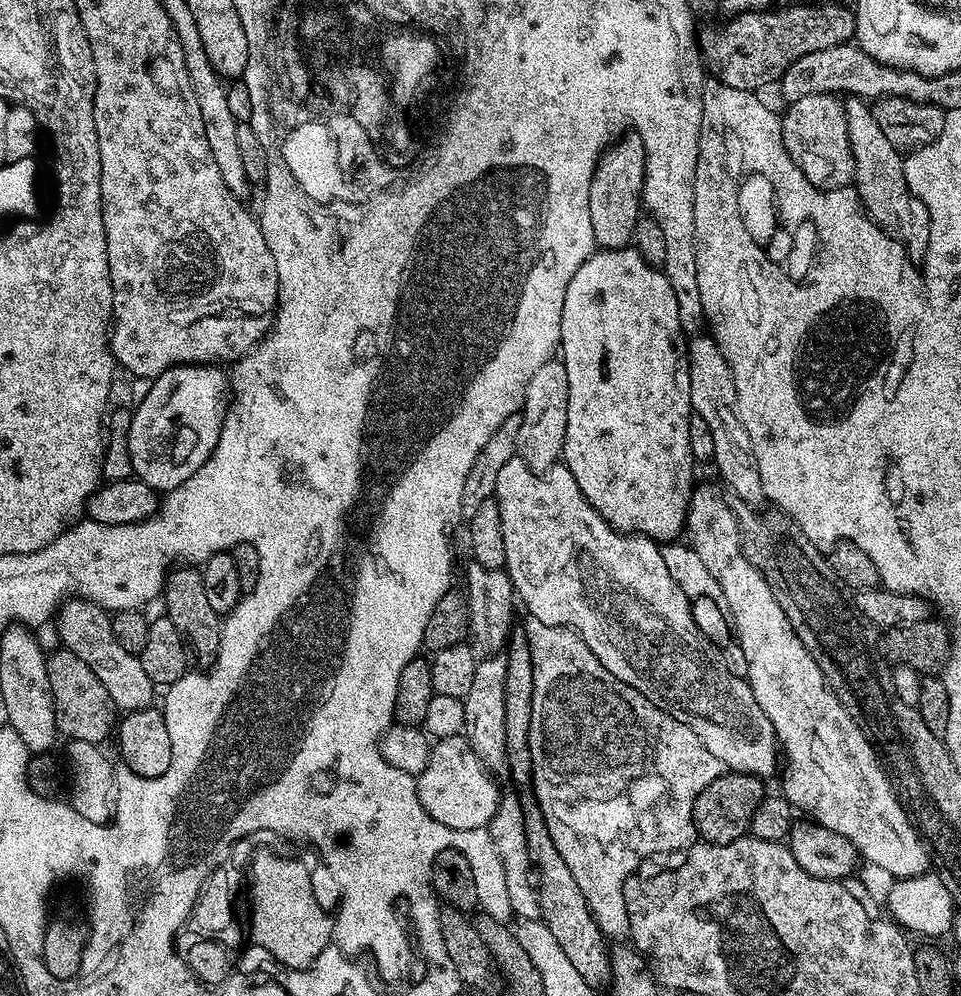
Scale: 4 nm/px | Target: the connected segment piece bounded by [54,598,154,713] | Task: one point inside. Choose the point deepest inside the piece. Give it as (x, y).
(85, 629)

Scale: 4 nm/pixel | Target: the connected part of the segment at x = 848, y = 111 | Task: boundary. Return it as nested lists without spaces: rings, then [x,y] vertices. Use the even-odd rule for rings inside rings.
[[[848,96],[843,106],[852,147],[852,161],[856,167],[854,187],[863,211],[868,213],[868,217],[880,227],[881,232],[904,247],[905,254],[913,262],[923,261],[930,246],[930,214],[920,199],[908,189],[901,149],[894,147],[890,138],[882,134],[882,126],[874,122],[871,107],[861,97]]]

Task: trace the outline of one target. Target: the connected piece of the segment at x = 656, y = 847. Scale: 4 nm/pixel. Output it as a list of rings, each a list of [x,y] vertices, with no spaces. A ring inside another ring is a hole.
[[[531,618],[525,619],[525,621],[523,621],[522,627],[524,633],[528,635],[530,658],[534,666],[534,694],[532,695],[532,713],[530,714],[530,758],[532,759],[536,802],[544,815],[544,824],[550,830],[550,834],[556,837],[558,854],[562,854],[562,858],[566,858],[566,866],[570,866],[570,874],[574,874],[574,882],[578,882],[578,890],[582,890],[582,894],[588,899],[588,909],[596,917],[598,926],[604,931],[605,937],[622,936],[624,938],[628,936],[624,883],[640,867],[641,860],[666,852],[679,853],[681,850],[692,847],[697,839],[696,821],[692,819],[696,799],[698,794],[702,794],[702,790],[706,790],[706,786],[710,786],[710,782],[714,782],[714,778],[718,778],[722,774],[722,766],[718,762],[718,758],[714,758],[714,754],[710,754],[710,750],[706,750],[706,746],[702,746],[698,734],[694,734],[694,730],[690,730],[690,726],[678,722],[678,718],[674,718],[670,713],[654,706],[654,702],[650,702],[650,698],[638,694],[638,690],[634,690],[634,686],[626,686],[626,682],[614,678],[614,674],[610,674],[610,670],[606,670],[606,666],[602,666],[602,662],[598,662],[598,658],[594,658],[590,646],[586,646],[586,642],[582,642],[580,635],[573,632],[571,628],[550,626],[546,622],[538,622]]]

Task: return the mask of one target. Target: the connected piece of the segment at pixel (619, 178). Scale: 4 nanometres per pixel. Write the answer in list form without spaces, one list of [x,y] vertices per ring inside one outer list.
[[[631,130],[600,153],[590,182],[590,226],[594,226],[597,249],[609,252],[632,244],[634,226],[642,219],[644,194],[644,147]]]

